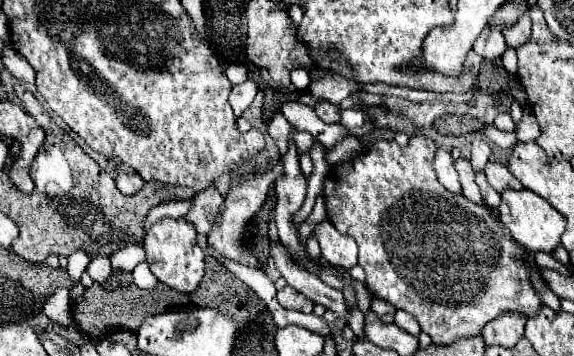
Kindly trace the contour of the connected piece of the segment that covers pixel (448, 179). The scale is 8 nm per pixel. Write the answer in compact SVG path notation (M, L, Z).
M437 148L435 160L433 160L433 168L435 168L435 172L437 172L439 182L441 182L447 190L451 190L451 192L461 192L461 184L459 184L459 180L457 180L457 172L455 172L455 166L453 166L453 164L455 164L455 162L453 162L451 154L449 154L447 150L443 150L443 148Z

